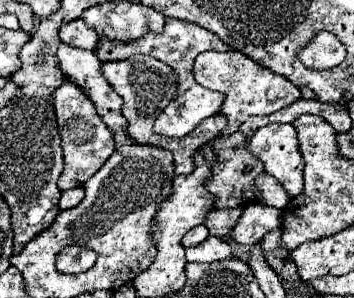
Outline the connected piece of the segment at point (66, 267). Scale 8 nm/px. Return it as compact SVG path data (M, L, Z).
M66 246L56 256L56 270L62 274L78 274L94 266L98 254L82 246Z

